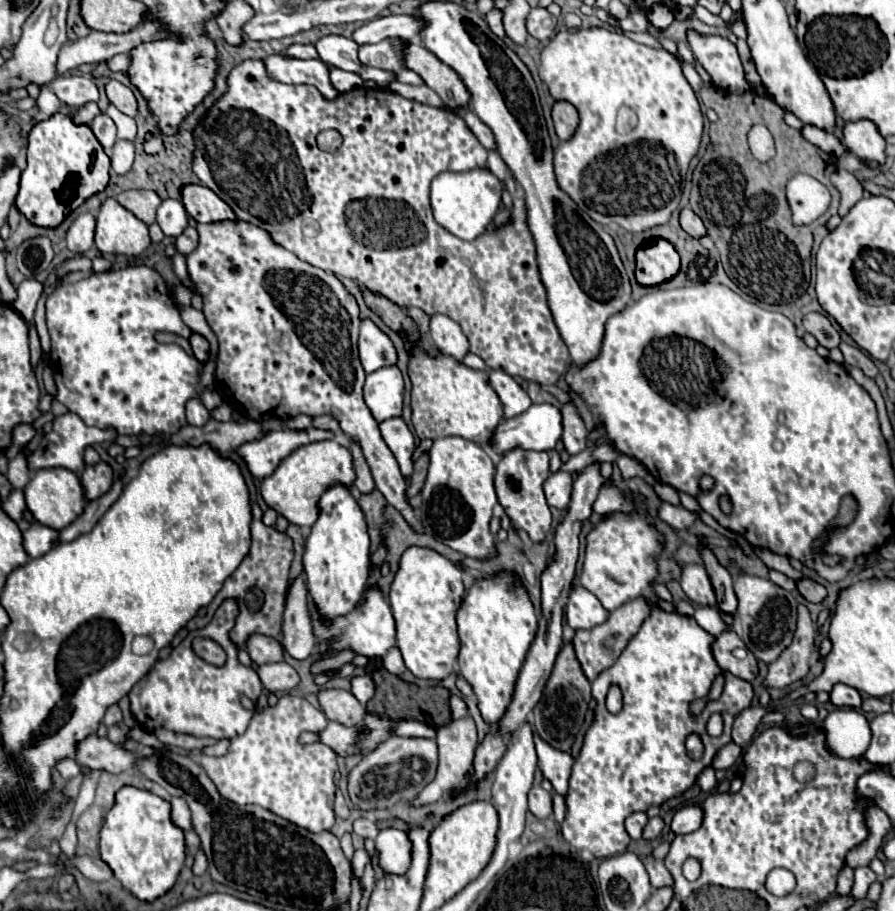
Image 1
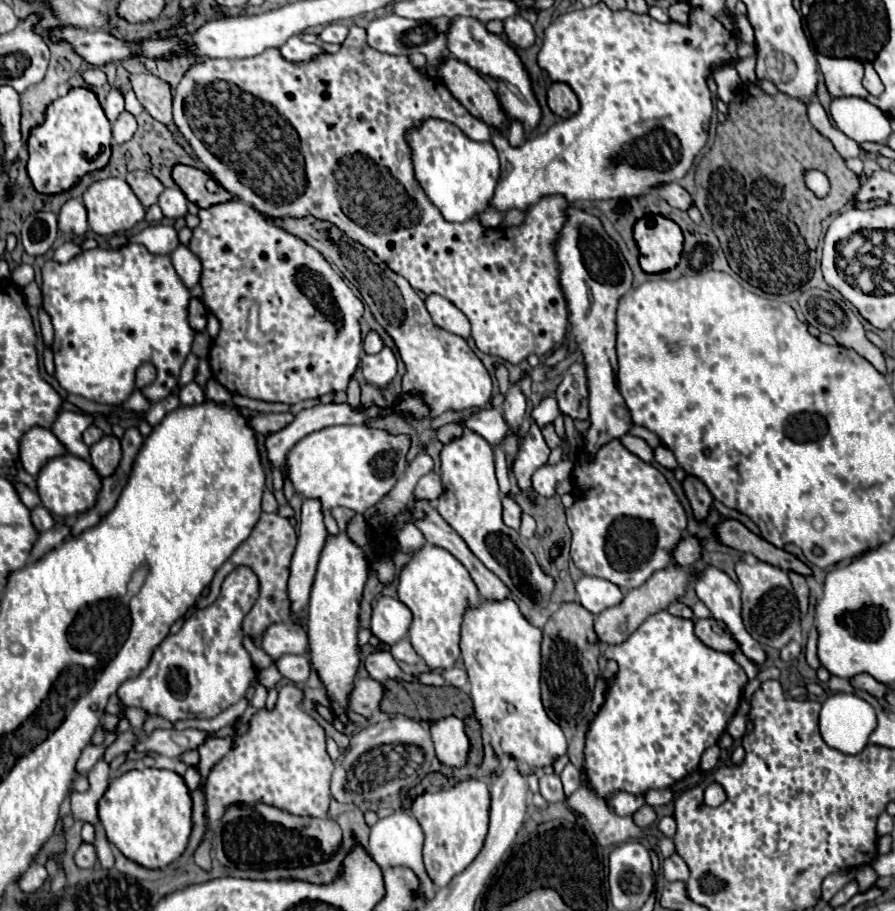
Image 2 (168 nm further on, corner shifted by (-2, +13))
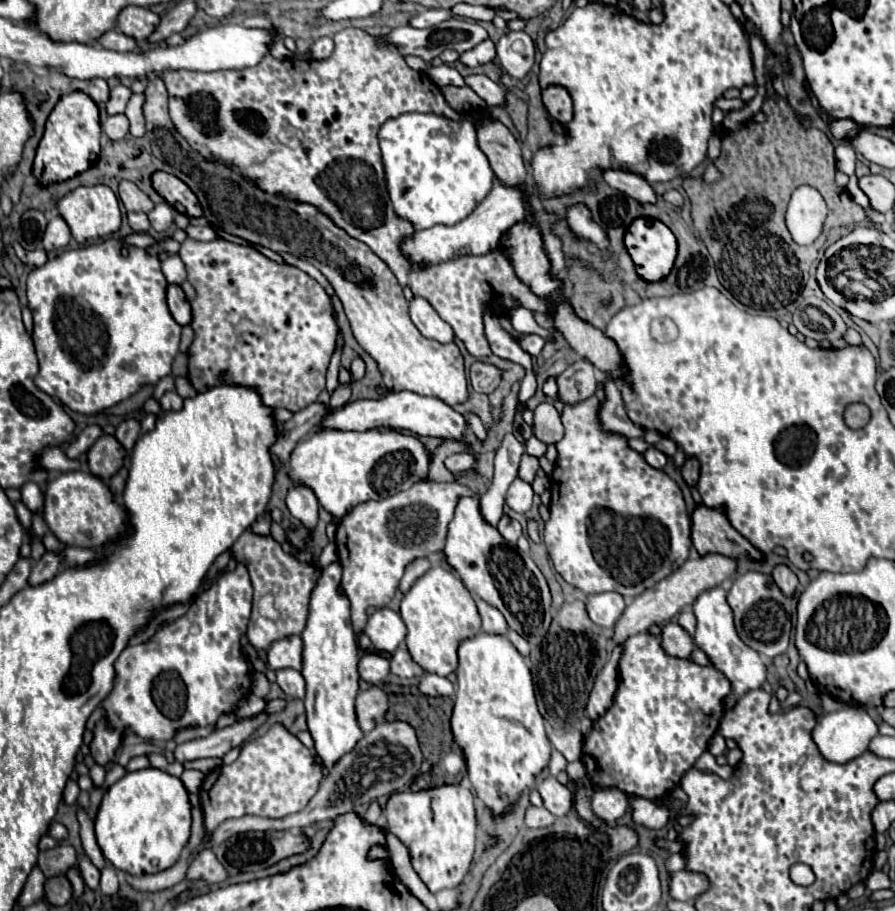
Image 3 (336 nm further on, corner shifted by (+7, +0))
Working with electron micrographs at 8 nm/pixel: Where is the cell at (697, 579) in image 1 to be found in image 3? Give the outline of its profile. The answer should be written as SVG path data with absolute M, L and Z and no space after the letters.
M715 586L711 590L705 590L703 594L697 596L697 600L693 602L693 612L697 618L697 632L695 632L695 644L713 660L713 666L717 670L721 670L729 682L731 682L731 694L727 696L725 706L731 708L735 706L735 702L749 690L753 688L761 688L761 684L765 682L765 664L761 662L759 654L755 654L755 650L751 650L735 632L733 626L733 612L727 604L725 598L725 590L721 586Z

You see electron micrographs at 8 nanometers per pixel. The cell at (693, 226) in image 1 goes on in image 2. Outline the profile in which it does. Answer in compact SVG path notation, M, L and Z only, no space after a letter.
M678 183L656 185L654 191L658 191L658 195L660 195L662 199L666 199L666 201L668 201L672 207L676 207L676 209L686 211L686 209L692 205L692 197L690 197L690 193L688 193L686 189L682 189Z

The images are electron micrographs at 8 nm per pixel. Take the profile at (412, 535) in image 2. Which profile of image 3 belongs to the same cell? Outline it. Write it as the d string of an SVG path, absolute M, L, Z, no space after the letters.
M415 558L407 568L405 568L405 574L403 574L403 578L401 578L401 592L407 592L409 588L411 588L411 584L419 578L419 576L423 576L427 570L431 568L431 562L427 560L427 558Z

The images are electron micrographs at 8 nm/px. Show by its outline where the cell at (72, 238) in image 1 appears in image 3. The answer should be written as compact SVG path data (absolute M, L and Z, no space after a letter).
M55 216L55 218L49 222L49 226L47 226L47 230L45 230L45 236L43 236L43 246L45 246L45 250L47 250L47 252L51 252L51 250L61 250L61 248L65 248L65 246L69 244L69 240L71 240L71 230L69 230L67 222L65 222L61 216Z

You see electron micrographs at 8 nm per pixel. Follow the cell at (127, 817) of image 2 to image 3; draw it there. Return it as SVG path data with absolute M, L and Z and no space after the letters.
M157 768L137 770L117 780L105 792L95 818L95 836L103 856L133 876L171 868L189 840L189 828L191 804L185 786Z

